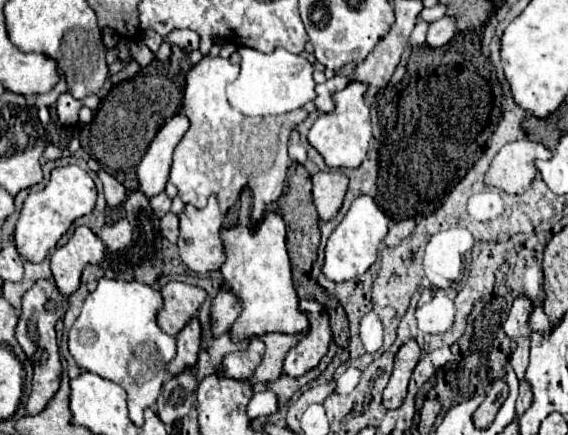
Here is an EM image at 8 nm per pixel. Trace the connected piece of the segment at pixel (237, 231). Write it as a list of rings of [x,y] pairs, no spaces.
[[[244,188],[240,196],[238,222],[222,232],[226,262],[222,264],[220,272],[224,276],[226,286],[244,304],[240,318],[230,328],[230,336],[234,342],[240,342],[268,332],[282,332],[282,334],[308,332],[308,318],[298,308],[298,296],[292,282],[290,258],[286,252],[284,220],[280,214],[266,214],[258,224],[252,226],[250,206],[252,206],[252,194],[248,188]]]

